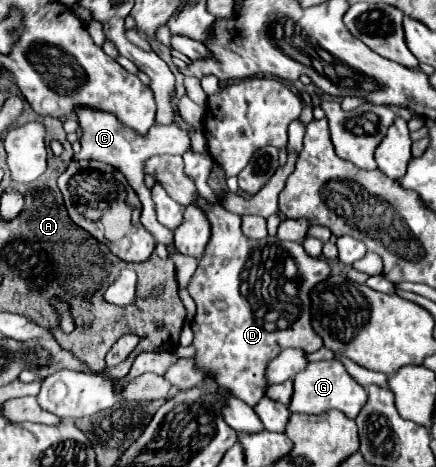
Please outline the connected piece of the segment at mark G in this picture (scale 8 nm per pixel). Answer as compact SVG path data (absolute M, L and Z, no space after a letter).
M328 360L328 362L310 362L306 370L294 376L294 394L288 408L290 412L300 414L320 414L334 408L344 412L348 418L356 418L364 404L366 404L366 390L346 372L342 362Z

